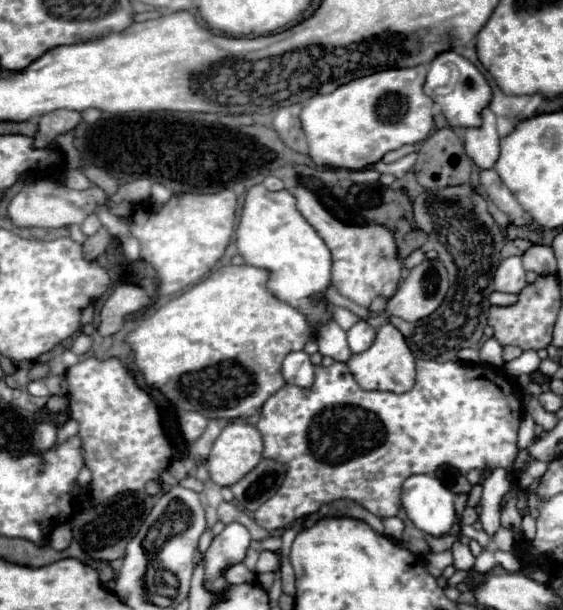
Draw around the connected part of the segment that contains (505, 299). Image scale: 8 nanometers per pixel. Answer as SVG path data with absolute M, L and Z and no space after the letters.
M493 292L493 294L489 296L489 302L491 302L491 304L497 304L497 306L509 306L509 304L513 304L515 300L517 300L515 294L505 294L505 292Z

